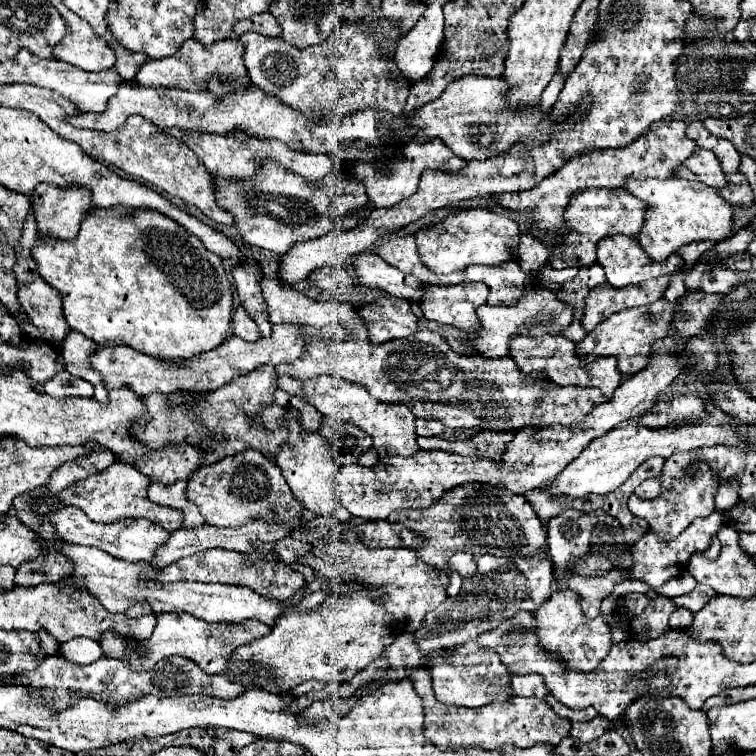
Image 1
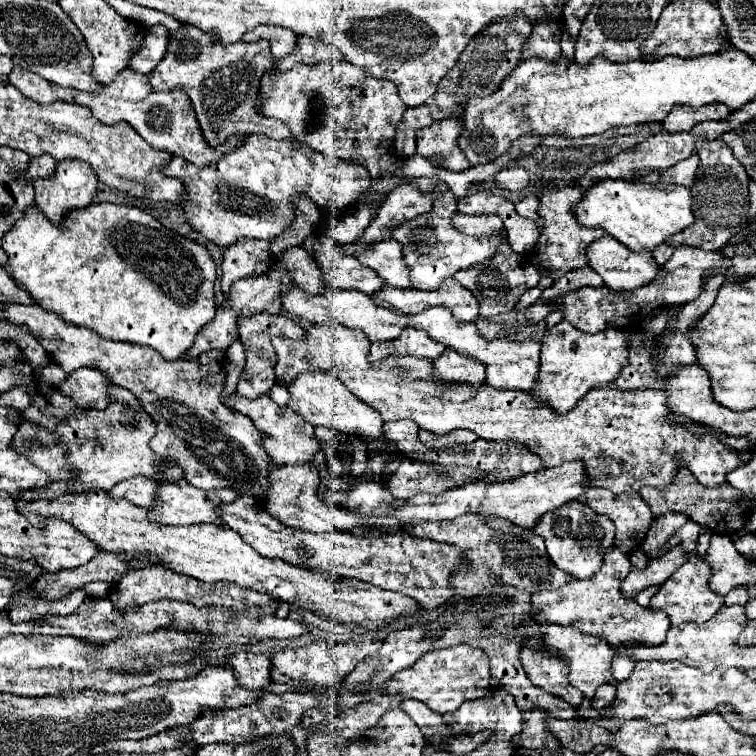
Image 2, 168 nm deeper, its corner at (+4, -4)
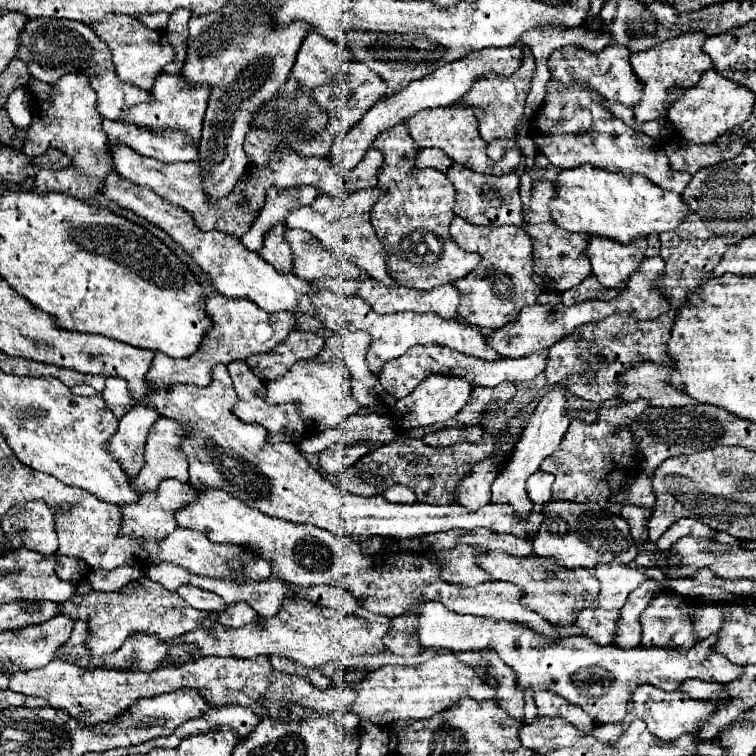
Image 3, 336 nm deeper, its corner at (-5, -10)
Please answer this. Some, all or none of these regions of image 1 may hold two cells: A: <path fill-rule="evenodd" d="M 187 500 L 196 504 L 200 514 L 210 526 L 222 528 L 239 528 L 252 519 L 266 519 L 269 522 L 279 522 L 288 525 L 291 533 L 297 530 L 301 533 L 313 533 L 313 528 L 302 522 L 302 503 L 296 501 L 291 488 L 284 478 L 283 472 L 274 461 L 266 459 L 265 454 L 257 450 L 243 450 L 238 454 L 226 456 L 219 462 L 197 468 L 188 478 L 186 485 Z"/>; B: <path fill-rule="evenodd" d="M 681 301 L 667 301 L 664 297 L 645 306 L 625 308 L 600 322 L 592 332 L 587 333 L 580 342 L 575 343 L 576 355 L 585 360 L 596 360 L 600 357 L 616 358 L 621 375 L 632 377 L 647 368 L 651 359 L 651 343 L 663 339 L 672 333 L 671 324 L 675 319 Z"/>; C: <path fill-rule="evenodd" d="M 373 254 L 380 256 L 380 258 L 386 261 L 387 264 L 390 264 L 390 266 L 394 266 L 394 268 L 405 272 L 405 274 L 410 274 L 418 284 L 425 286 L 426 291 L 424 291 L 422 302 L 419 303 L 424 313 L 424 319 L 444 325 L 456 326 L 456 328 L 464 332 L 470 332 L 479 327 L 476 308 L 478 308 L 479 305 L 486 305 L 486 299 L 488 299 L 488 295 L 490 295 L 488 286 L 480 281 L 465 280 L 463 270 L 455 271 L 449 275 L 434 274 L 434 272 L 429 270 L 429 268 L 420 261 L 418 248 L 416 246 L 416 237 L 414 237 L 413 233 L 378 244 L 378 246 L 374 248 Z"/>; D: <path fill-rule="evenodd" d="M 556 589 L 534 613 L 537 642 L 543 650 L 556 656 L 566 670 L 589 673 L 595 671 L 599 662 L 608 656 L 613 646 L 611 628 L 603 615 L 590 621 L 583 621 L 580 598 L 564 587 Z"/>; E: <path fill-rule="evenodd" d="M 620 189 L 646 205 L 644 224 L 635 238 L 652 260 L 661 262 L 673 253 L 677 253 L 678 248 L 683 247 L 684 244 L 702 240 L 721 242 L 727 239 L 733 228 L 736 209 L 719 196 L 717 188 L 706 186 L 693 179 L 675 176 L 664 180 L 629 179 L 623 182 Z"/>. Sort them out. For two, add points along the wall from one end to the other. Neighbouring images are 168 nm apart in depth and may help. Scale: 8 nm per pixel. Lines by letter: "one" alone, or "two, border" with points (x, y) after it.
A: one
B: one
C: two, border (464, 280), (457, 283), (425, 286)
D: one
E: one

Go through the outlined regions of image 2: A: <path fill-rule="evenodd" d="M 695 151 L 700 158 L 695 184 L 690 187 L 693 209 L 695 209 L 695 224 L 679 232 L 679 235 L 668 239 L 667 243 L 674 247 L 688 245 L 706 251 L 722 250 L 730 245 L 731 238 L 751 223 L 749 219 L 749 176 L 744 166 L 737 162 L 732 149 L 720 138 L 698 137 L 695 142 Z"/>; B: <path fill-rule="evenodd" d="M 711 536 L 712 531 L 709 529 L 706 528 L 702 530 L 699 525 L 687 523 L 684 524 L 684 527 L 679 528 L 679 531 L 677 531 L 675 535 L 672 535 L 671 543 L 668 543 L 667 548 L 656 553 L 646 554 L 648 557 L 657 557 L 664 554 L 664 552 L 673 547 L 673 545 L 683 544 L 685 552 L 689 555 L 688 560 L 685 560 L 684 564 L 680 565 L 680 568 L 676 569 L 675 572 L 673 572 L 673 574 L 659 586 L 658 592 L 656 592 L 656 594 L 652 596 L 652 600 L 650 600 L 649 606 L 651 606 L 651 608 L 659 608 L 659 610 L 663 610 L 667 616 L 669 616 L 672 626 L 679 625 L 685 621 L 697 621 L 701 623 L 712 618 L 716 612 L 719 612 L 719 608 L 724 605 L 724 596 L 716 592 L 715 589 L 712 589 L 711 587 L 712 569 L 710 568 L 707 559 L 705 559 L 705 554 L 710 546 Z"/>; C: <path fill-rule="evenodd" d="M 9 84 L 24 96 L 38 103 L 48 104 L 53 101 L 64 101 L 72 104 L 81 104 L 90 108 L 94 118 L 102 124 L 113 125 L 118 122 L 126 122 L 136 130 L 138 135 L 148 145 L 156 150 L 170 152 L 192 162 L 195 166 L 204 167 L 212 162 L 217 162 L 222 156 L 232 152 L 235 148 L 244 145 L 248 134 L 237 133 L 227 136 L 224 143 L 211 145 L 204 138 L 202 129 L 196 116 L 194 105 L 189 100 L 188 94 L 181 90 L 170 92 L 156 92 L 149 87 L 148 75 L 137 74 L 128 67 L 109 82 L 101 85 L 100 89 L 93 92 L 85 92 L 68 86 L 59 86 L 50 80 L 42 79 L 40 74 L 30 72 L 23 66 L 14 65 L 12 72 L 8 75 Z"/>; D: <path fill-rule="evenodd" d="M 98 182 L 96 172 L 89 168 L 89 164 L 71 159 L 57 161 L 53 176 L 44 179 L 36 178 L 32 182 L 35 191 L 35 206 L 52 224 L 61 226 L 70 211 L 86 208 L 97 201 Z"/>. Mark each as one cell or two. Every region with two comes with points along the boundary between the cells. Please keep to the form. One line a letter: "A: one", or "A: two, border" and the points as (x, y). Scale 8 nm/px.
A: one
B: two, border (701, 529), (695, 540), (695, 549), (689, 555)
C: one
D: one

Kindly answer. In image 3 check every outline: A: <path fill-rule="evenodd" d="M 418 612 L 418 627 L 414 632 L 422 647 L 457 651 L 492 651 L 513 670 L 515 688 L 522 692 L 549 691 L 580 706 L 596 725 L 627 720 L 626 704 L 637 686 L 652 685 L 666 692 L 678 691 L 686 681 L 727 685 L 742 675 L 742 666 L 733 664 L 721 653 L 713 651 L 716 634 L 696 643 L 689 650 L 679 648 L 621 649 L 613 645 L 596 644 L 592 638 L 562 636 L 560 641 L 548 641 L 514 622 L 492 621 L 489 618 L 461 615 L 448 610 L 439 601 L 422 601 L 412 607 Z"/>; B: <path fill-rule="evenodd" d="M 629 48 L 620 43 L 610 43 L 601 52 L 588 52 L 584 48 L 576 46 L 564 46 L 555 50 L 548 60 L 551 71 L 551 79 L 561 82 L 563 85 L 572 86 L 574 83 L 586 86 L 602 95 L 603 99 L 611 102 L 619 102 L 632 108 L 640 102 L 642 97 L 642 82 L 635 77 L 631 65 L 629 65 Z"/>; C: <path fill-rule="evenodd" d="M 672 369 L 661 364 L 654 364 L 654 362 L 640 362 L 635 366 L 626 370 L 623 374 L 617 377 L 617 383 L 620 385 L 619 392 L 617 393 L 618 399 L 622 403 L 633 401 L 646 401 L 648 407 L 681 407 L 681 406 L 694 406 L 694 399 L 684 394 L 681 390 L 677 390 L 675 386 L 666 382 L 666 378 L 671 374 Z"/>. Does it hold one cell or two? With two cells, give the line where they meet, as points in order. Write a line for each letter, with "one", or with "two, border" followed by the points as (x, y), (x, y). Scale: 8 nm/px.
A: one
B: one
C: one

